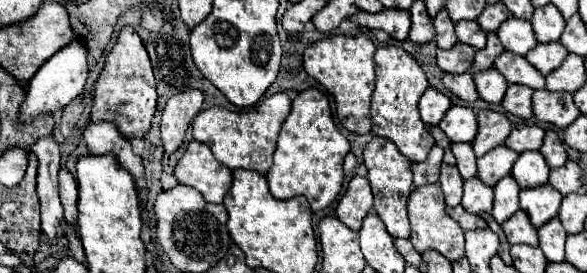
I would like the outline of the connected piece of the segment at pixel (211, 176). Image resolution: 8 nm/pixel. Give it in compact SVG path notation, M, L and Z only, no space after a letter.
M192 140L176 164L174 176L180 184L196 188L206 202L220 204L232 186L232 170L220 164L210 146Z

